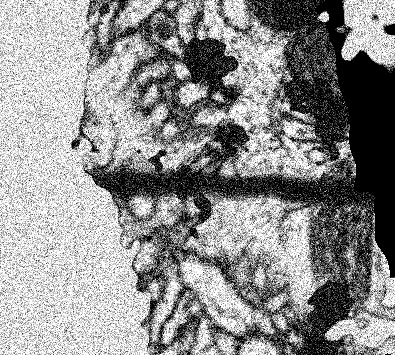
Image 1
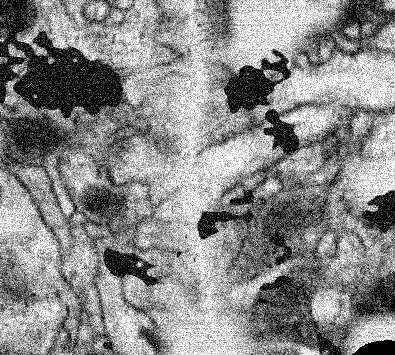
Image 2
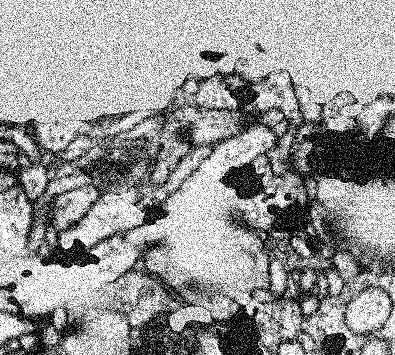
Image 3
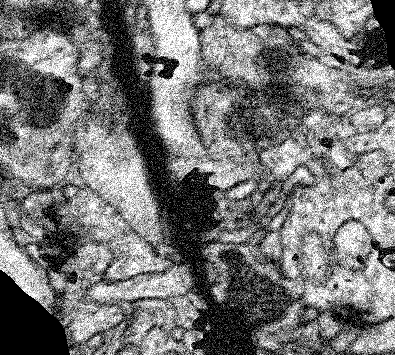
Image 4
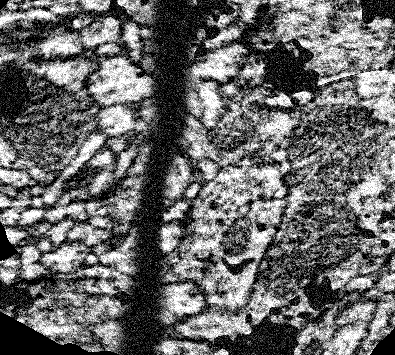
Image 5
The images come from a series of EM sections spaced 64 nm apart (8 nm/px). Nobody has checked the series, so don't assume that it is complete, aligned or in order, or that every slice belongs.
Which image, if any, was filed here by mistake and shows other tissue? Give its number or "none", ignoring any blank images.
5

